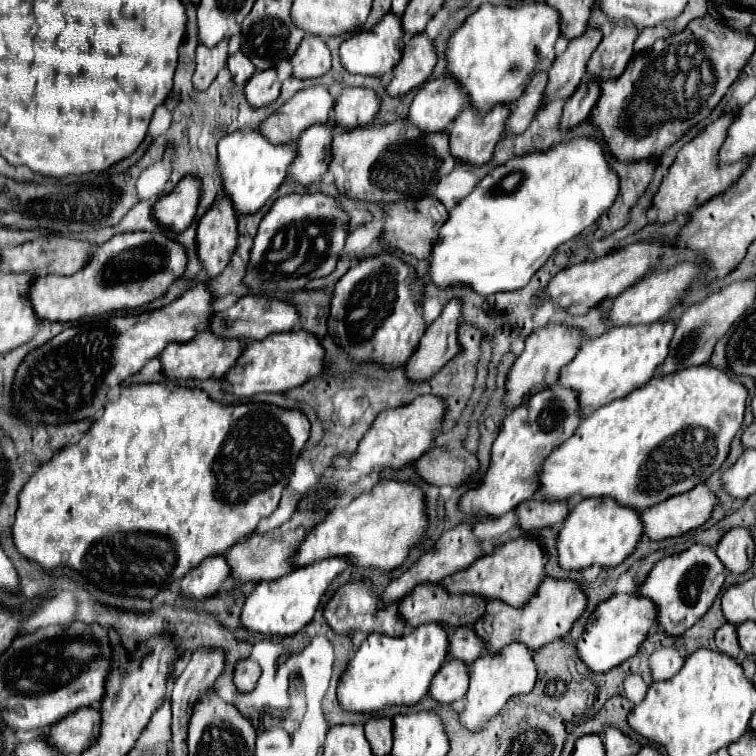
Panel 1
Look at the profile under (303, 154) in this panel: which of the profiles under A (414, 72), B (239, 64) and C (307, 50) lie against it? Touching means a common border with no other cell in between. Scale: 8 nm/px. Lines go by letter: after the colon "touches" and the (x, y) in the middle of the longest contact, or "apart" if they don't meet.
A: apart
B: apart
C: apart

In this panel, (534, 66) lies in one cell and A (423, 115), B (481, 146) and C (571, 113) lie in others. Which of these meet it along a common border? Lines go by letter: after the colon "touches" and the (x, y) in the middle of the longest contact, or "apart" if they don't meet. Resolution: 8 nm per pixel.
A: touches (459, 87)
B: touches (489, 110)
C: apart

